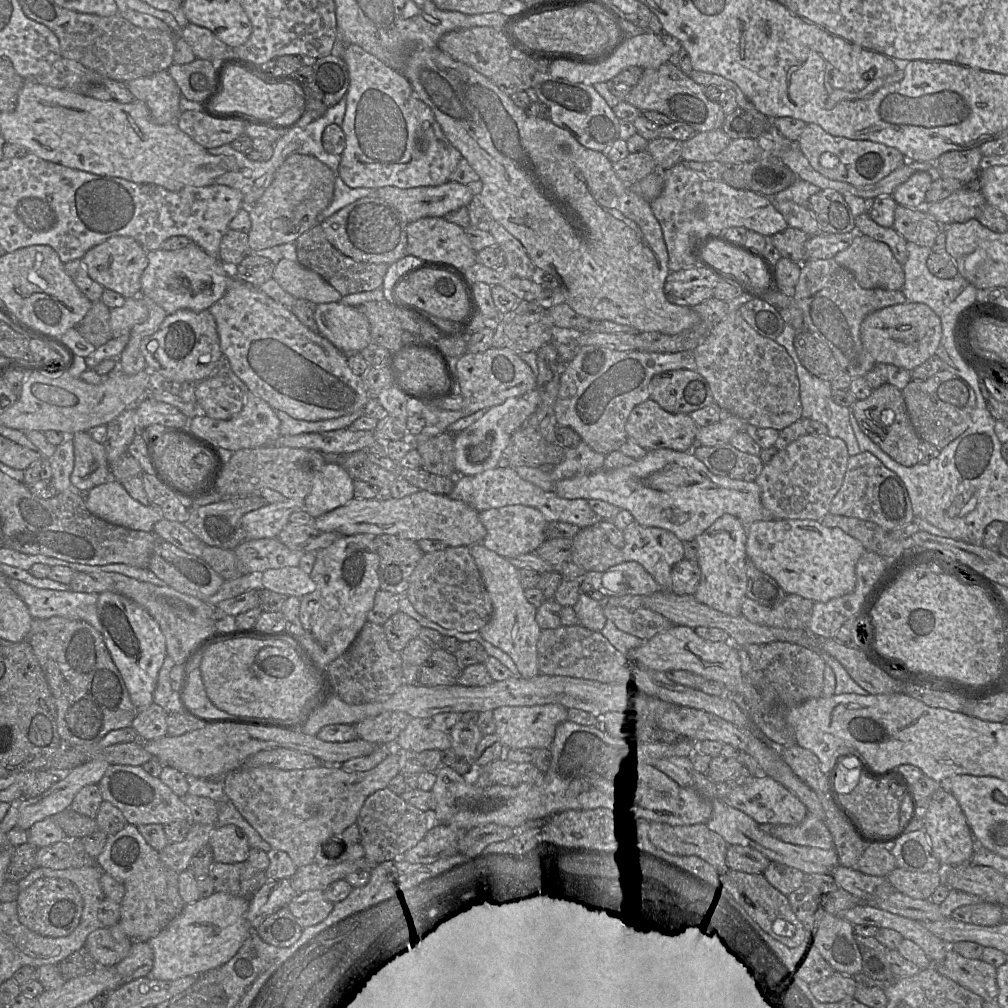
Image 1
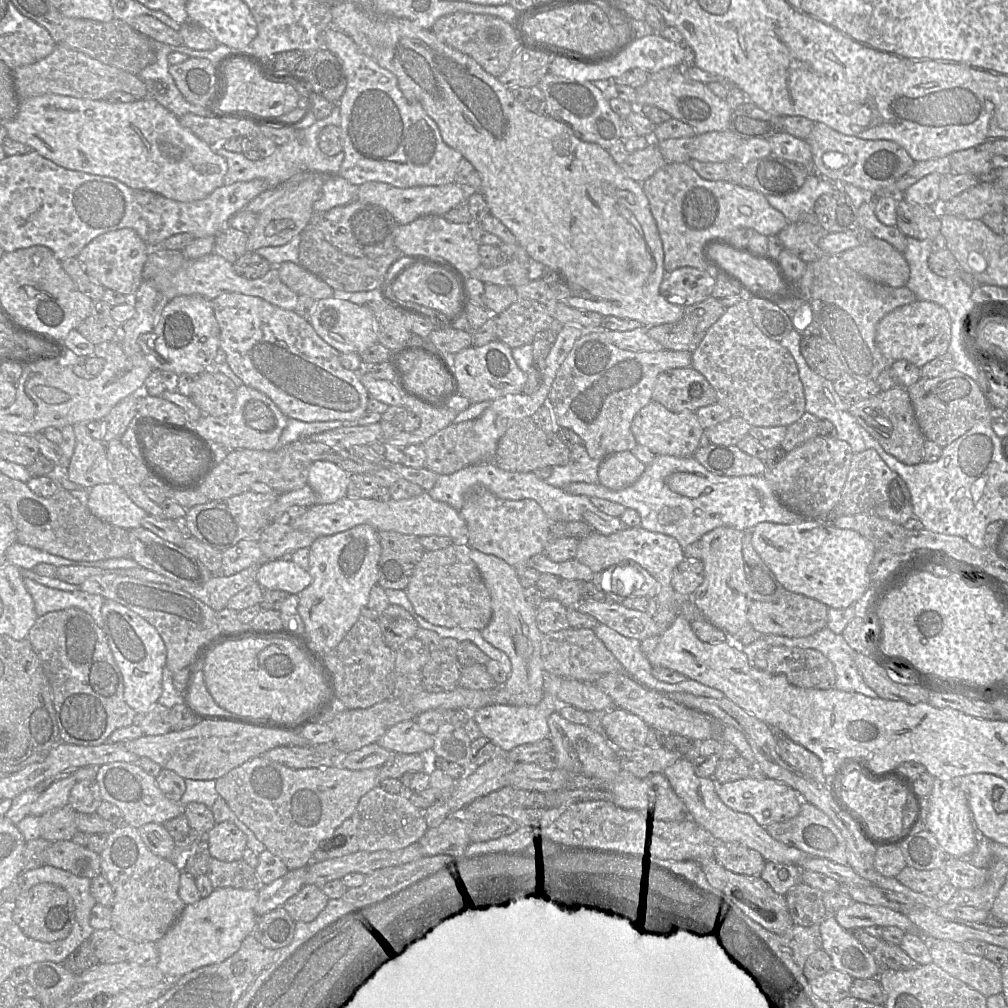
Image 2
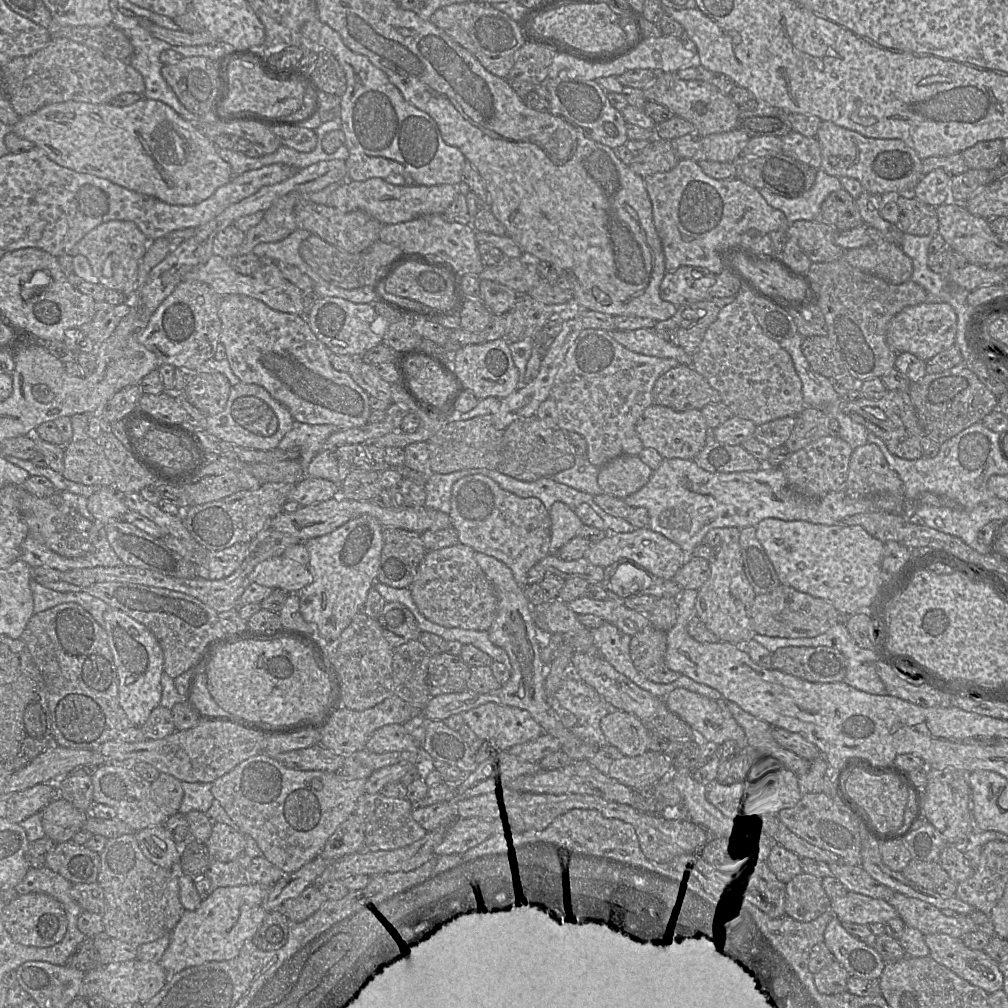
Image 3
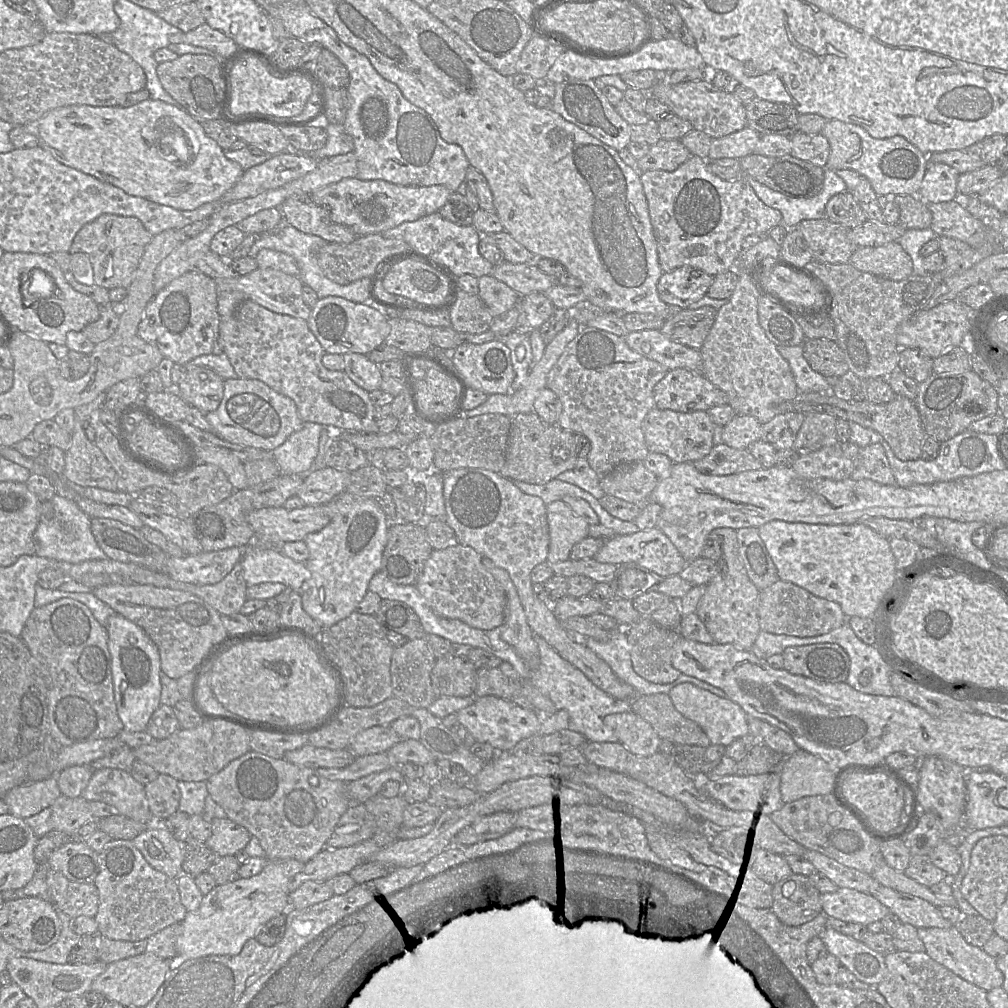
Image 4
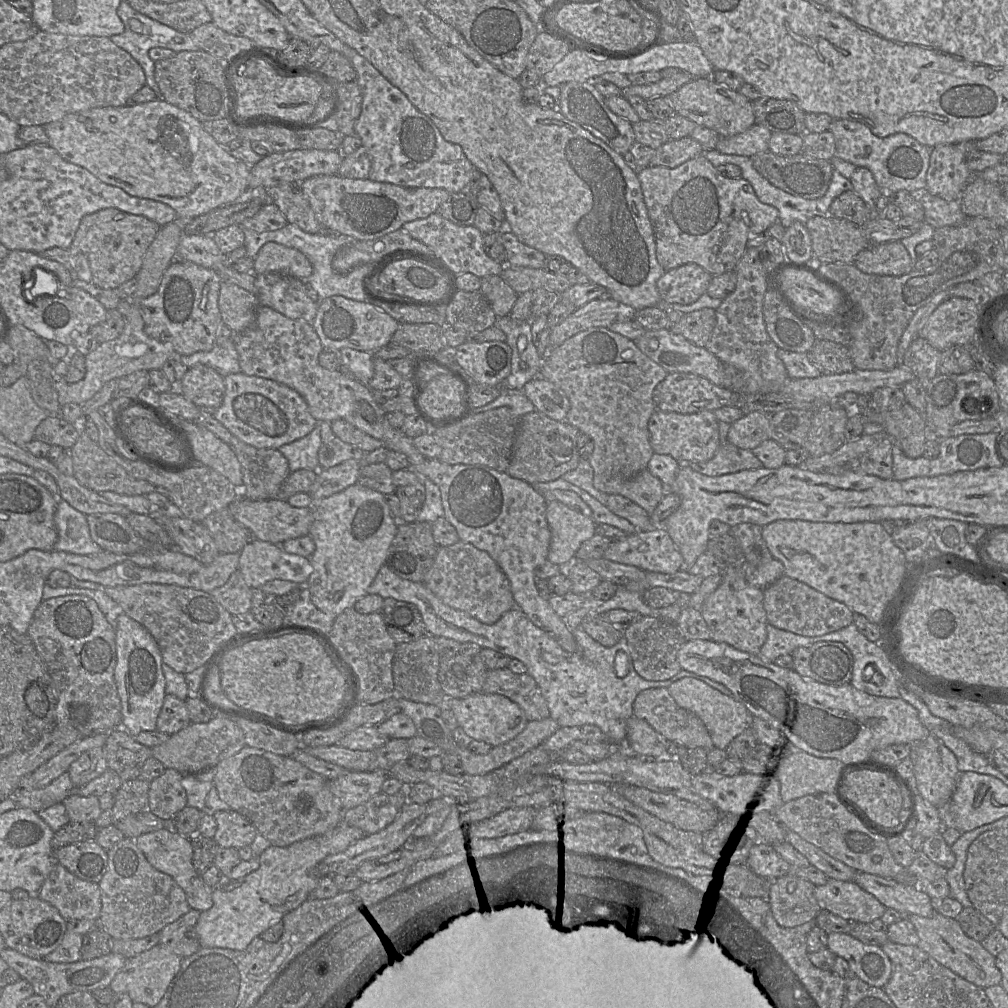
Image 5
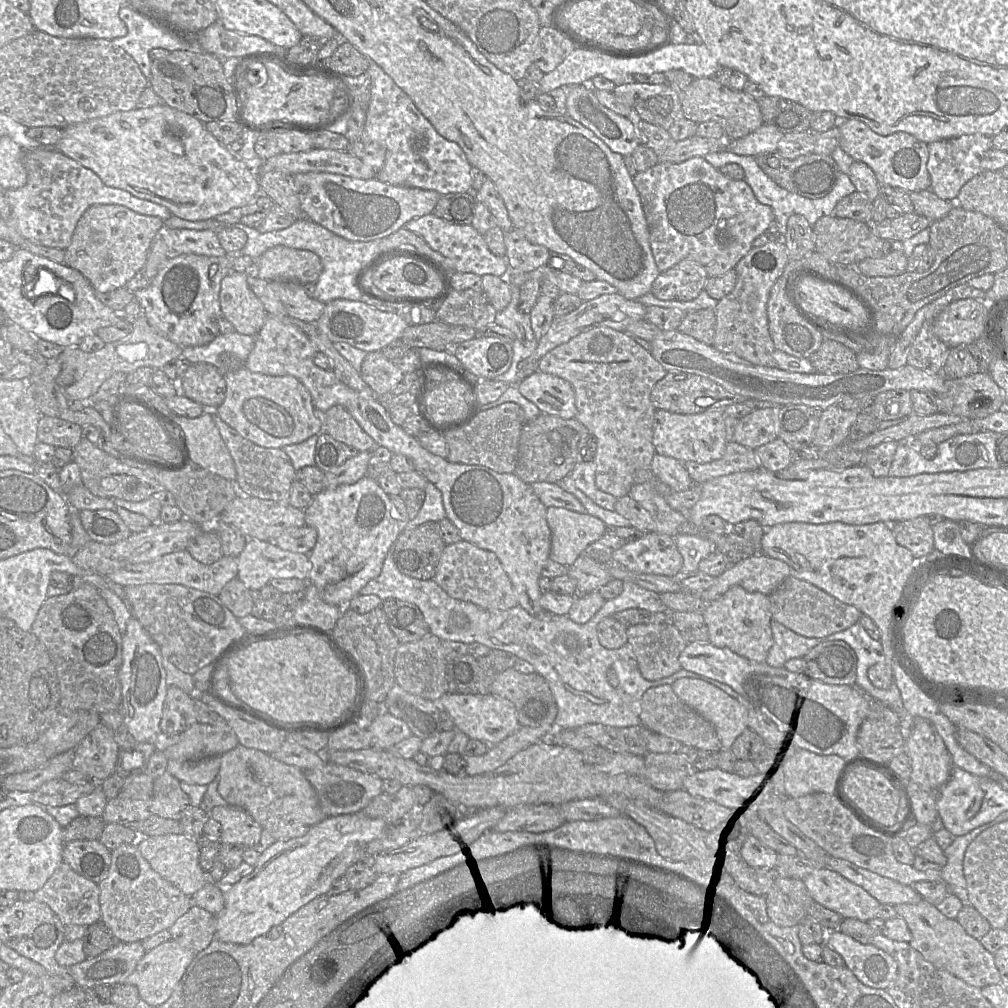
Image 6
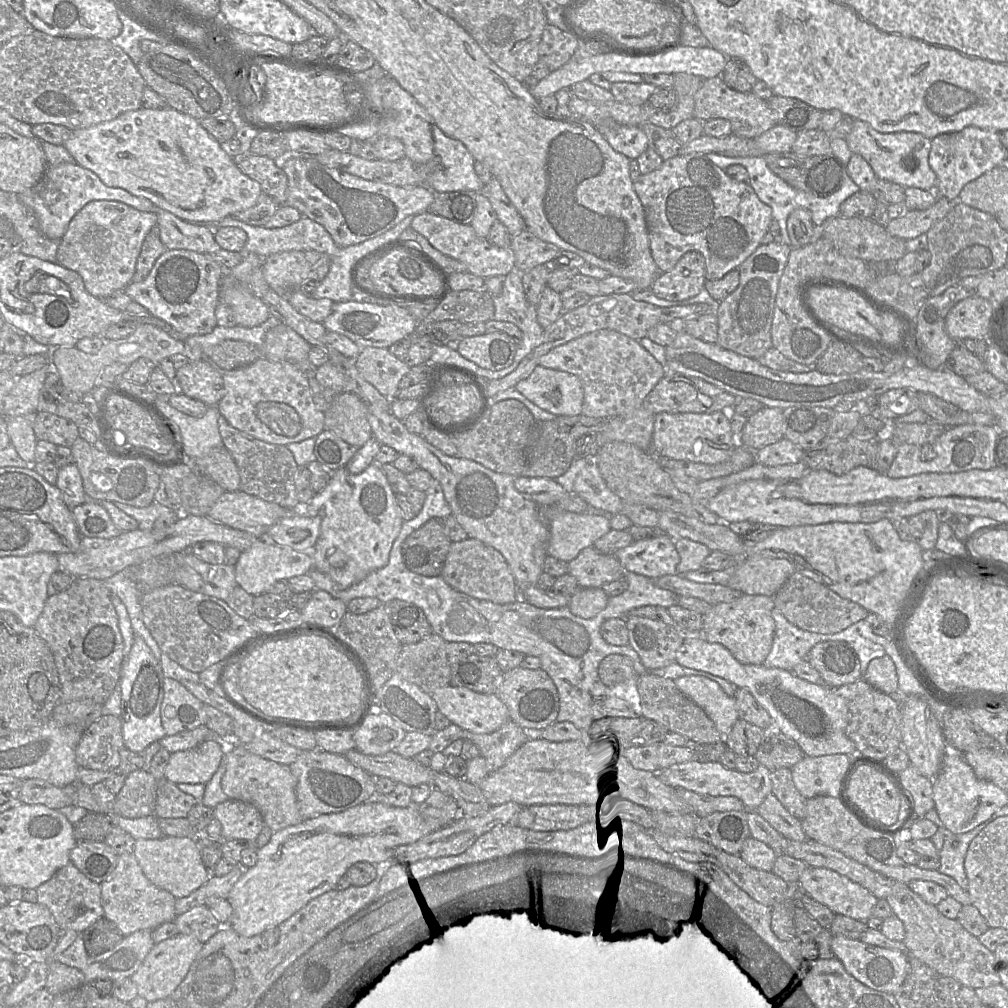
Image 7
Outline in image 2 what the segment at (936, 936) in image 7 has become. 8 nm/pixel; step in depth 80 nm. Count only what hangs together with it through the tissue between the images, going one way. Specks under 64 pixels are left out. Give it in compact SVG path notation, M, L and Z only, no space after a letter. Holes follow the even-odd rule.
M925 938L932 963L986 998L1002 993L1000 967L984 956L966 953L961 944Z

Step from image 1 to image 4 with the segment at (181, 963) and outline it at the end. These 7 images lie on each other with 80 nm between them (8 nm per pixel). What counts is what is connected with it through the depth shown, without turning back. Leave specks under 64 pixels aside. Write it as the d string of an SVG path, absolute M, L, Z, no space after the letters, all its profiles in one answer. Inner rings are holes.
M294 859L268 860L258 875L217 885L203 897L199 909L187 912L181 922L171 969L189 959L239 954L244 944L256 937L265 923L289 909L289 882L302 871L304 865L305 863Z

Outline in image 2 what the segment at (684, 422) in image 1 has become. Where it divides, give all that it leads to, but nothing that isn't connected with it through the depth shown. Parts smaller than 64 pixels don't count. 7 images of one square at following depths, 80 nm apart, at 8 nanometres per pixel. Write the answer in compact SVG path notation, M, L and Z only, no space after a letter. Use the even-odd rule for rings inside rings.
M652 400L637 412L631 423L631 431L637 444L647 447L655 456L669 455L684 458L693 456L700 447L704 428L695 412L673 413Z

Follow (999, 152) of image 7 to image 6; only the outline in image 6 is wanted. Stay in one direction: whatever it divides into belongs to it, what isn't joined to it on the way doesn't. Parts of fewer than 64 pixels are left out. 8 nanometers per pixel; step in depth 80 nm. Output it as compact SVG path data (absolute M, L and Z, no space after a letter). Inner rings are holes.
M964 134L928 143L927 170L931 178L930 189L941 199L956 203L962 186L982 172L982 157L991 148L991 138L982 134Z

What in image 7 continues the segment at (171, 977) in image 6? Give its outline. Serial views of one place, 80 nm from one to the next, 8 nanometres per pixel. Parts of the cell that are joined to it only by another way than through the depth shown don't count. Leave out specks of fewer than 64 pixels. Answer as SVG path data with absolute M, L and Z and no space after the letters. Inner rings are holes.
M179 933L174 937L154 944L141 966L130 976L137 987L138 996L143 997L147 1002L168 998L187 975L202 946L203 943L197 938Z

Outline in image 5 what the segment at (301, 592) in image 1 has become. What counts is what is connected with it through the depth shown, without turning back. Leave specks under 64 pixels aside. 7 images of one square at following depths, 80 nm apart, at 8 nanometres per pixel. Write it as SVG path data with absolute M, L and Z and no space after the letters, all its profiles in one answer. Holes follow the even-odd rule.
M252 539L240 551L238 569L252 589L272 580L306 585L312 573L310 558L286 553L280 545L258 539Z

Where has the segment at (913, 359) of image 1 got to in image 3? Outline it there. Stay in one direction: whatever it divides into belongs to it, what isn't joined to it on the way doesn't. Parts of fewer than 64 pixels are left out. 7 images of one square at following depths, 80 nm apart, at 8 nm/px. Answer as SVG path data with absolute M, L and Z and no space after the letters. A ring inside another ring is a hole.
M924 302L908 306L897 313L888 325L887 343L897 354L911 353L923 361L933 358L955 344L957 315L946 302Z

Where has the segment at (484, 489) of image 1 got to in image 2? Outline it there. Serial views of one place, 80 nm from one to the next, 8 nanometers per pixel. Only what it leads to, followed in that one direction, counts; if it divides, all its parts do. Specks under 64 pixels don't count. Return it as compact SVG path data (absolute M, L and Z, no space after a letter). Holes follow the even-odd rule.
M493 462L468 465L452 474L439 475L435 485L428 494L436 501L445 502L459 511L464 504L464 495L473 485L483 485L499 498L506 500L531 499L537 502L551 523L568 523L583 521L583 513L590 511L605 520L615 531L626 528L619 517L612 517L597 509L586 496L568 494L562 488L547 484L534 473L518 473L505 471Z

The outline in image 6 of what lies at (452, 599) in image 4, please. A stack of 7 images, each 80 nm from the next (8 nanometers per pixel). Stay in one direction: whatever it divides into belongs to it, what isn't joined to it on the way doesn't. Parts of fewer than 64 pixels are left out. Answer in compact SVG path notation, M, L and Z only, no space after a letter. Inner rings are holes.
M464 540L446 545L433 580L450 597L472 602L491 612L507 610L518 605L512 583L498 557L493 552Z

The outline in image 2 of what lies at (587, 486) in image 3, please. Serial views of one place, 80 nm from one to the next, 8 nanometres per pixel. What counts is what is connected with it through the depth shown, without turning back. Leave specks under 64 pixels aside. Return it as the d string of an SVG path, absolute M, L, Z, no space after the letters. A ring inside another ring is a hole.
M584 445L569 447L569 461L564 466L555 466L551 475L544 481L554 487L564 488L570 483L599 483L598 469L602 460L589 457Z

